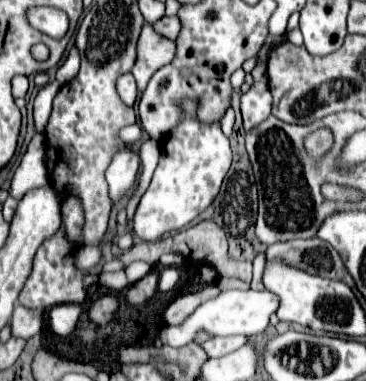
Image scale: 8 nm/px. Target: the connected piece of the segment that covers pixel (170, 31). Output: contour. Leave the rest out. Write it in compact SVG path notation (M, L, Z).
M164 16L162 20L158 20L156 24L154 24L154 30L158 30L162 36L166 36L166 38L170 38L170 40L176 40L178 38L178 34L180 34L180 30L182 30L182 24L180 24L180 18L178 16Z

